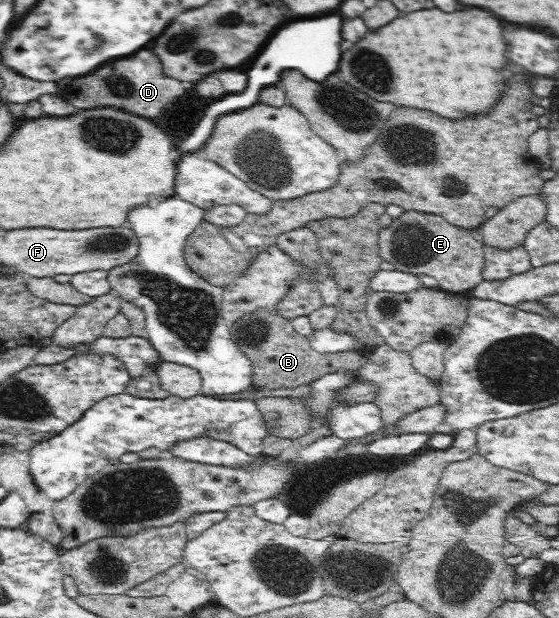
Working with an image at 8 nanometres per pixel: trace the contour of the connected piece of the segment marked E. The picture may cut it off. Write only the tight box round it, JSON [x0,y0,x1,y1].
[376,211,484,294]

